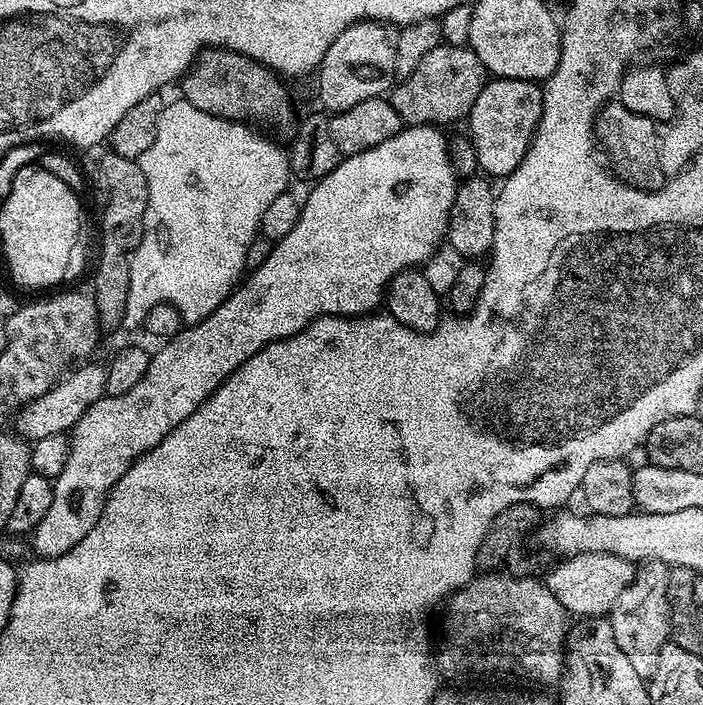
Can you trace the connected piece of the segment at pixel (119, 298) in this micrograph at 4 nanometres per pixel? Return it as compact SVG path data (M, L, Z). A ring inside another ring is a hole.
M108 150L100 160L100 176L108 187L108 197L104 200L104 209L100 212L100 257L96 260L96 273L92 276L92 288L90 295L96 301L99 323L106 329L120 328L124 311L126 310L126 298L130 290L130 262L132 251L142 242L142 230L144 229L144 215L148 205L148 191L146 190L146 174L142 174L139 163L130 158L122 158L122 154Z

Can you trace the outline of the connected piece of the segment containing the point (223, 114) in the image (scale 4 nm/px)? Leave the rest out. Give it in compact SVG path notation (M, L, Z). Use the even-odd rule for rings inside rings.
M203 48L196 56L192 67L180 77L178 87L180 87L179 95L187 104L198 106L198 110L206 110L206 114L214 114L223 120L251 122L256 126L264 126L260 125L264 123L291 125L292 100L279 80L281 79L271 69L256 63L241 52L230 52L226 48Z

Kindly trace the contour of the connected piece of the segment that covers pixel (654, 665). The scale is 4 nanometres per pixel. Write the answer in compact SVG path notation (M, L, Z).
M644 562L636 569L636 575L618 596L610 613L614 642L630 658L630 666L646 682L658 670L660 649L670 640L670 607L668 602L669 565L659 562Z

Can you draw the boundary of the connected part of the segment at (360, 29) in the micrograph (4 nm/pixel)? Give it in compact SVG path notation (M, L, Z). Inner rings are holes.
M359 20L330 42L330 50L326 50L318 69L320 100L329 113L350 110L350 106L358 106L358 102L384 96L397 83L394 66L397 35L395 27L381 21Z

